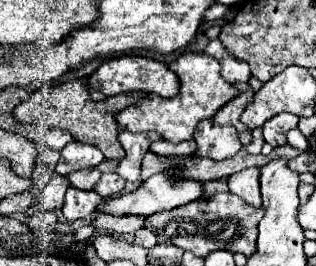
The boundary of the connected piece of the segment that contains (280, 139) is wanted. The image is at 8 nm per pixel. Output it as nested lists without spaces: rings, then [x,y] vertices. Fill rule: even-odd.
[[[281,112],[281,114],[273,116],[271,120],[267,120],[263,124],[263,138],[265,138],[265,142],[271,144],[271,146],[283,146],[283,144],[287,144],[285,142],[285,134],[291,128],[295,128],[297,122],[299,122],[299,118],[293,116],[293,114],[287,114],[287,112]]]

